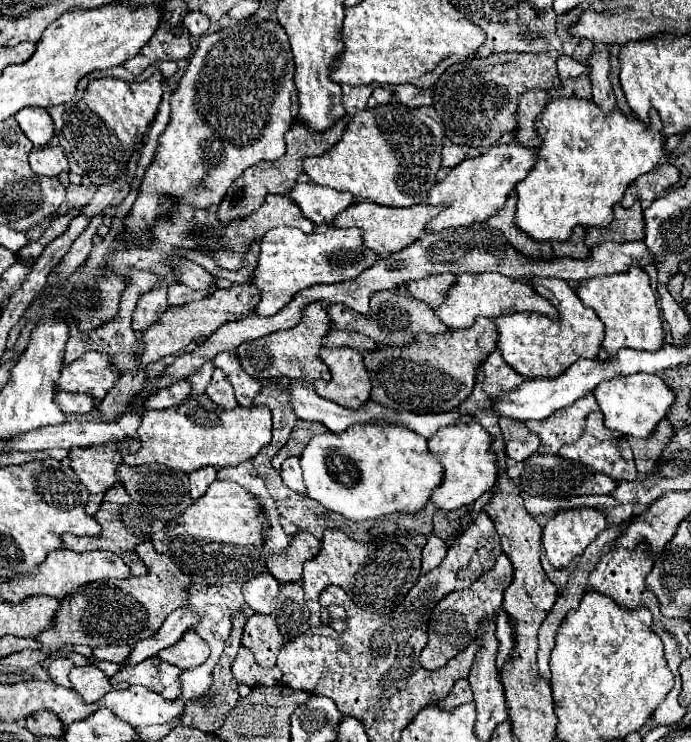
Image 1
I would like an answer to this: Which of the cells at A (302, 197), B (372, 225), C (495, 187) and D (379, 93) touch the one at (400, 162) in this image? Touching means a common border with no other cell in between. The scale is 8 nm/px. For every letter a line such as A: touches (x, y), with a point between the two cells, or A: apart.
A: touches (335, 189)
B: touches (391, 206)
C: touches (429, 190)
D: touches (379, 104)

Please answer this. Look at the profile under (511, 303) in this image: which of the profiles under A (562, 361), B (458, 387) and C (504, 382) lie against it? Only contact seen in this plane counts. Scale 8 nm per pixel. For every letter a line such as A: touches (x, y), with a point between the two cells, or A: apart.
A: touches (536, 312)
B: touches (474, 322)
C: apart

